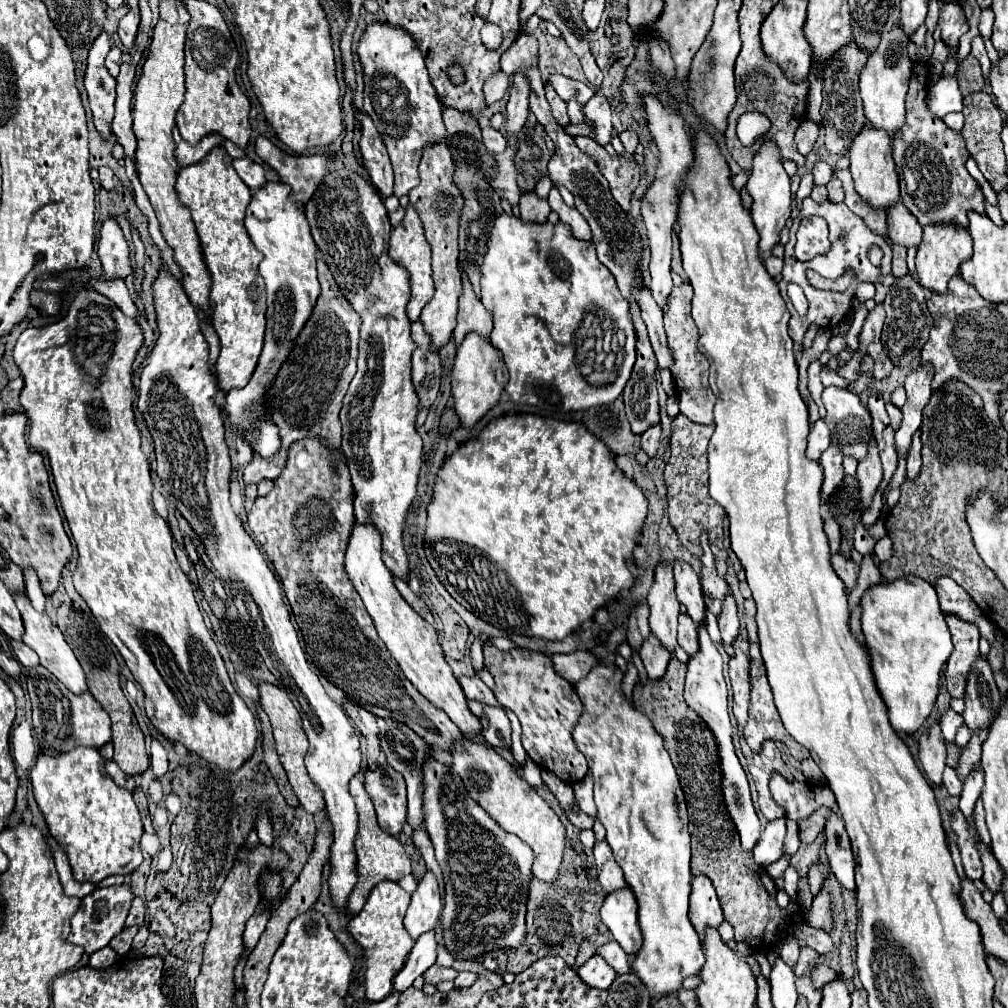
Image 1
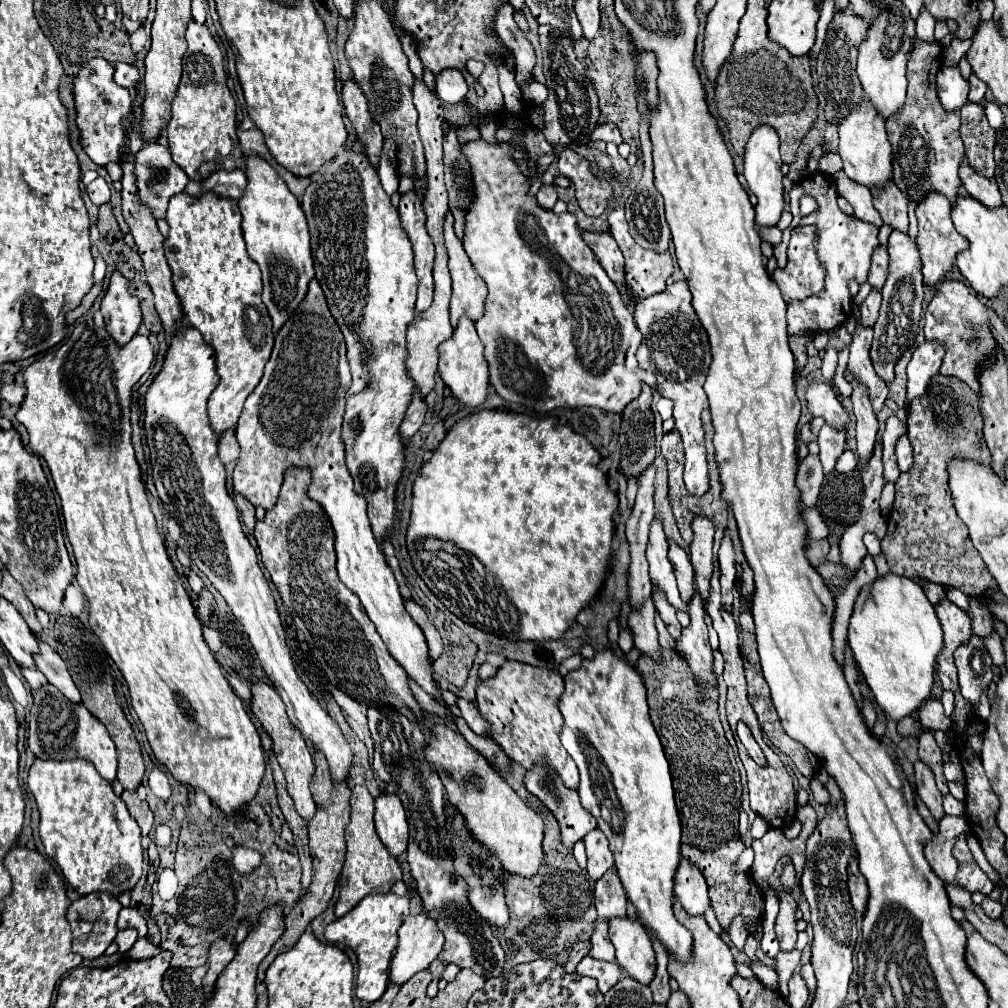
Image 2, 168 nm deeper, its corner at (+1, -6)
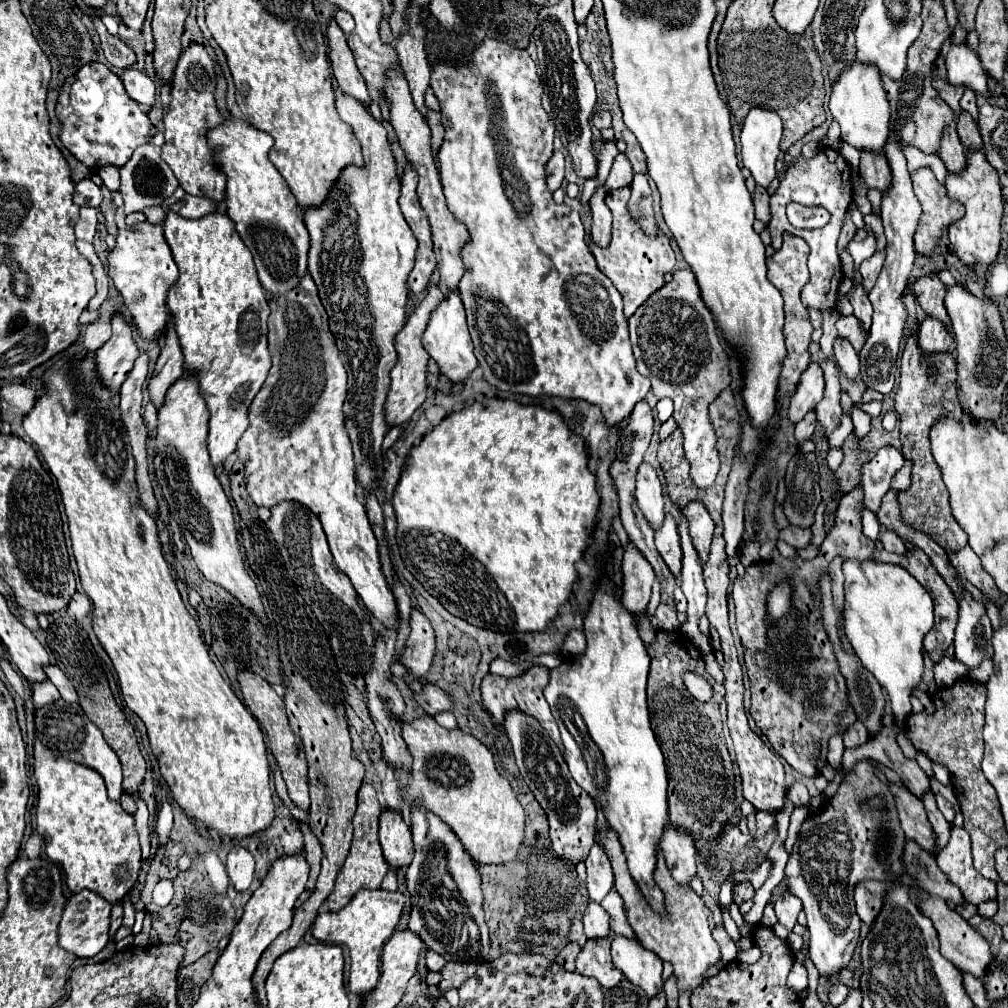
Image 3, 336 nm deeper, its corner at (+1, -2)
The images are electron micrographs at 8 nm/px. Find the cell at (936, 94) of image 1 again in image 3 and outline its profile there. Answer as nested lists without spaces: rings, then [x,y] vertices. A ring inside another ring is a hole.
[[[952,44],[946,56],[948,80],[952,84],[964,84],[984,96],[988,96],[986,88],[986,72],[982,70],[978,54],[968,48],[968,44]]]

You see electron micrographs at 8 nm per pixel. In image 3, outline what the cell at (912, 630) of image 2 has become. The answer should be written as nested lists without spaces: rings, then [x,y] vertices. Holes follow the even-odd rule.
[[[844,560],[844,632],[862,664],[886,688],[896,724],[904,728],[906,716],[912,712],[912,688],[922,678],[922,640],[934,624],[934,602],[926,588],[896,564],[874,560]]]

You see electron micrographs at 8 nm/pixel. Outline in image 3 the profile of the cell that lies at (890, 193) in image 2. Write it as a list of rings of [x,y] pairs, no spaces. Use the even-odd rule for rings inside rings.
[[[862,152],[860,154],[860,176],[866,180],[870,188],[886,190],[892,182],[892,174],[886,162],[886,156],[878,152]]]

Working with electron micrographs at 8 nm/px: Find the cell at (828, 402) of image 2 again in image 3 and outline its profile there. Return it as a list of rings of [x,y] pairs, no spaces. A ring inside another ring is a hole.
[[[810,362],[810,366],[802,372],[796,394],[790,398],[790,406],[788,406],[788,418],[790,422],[800,422],[810,410],[816,408],[816,404],[822,400],[824,396],[824,376],[822,376],[822,368],[814,362]]]

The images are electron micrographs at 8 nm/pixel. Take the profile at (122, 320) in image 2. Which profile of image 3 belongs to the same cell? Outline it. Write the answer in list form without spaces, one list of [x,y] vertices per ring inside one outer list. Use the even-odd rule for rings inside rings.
[[[116,314],[112,318],[112,338],[96,350],[96,376],[100,376],[100,382],[112,392],[112,396],[120,392],[122,382],[134,368],[136,356],[138,348],[134,344],[134,330],[120,314]]]

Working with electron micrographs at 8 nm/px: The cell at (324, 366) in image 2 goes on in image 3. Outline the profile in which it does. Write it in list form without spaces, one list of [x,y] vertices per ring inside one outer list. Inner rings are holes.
[[[306,274],[292,292],[286,292],[280,298],[270,298],[268,306],[268,348],[272,356],[272,368],[262,384],[262,390],[250,406],[250,426],[240,438],[236,450],[238,458],[246,464],[248,492],[258,506],[272,508],[284,500],[294,500],[312,510],[322,522],[336,566],[350,578],[364,606],[384,626],[392,628],[396,624],[396,602],[380,570],[378,544],[366,518],[366,508],[356,496],[352,446],[344,428],[342,412],[342,404],[346,400],[346,368],[340,360],[336,340],[328,328],[328,314],[318,298],[312,276]]]

